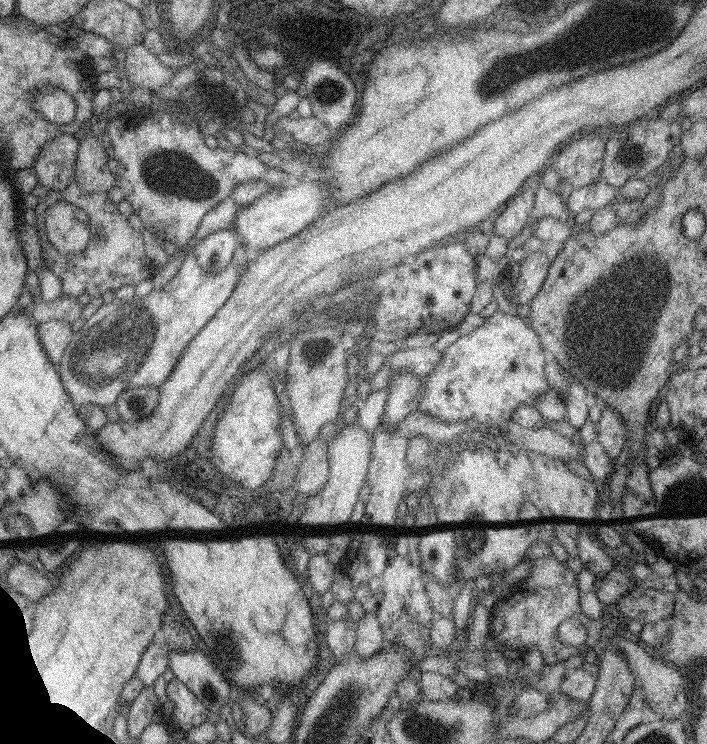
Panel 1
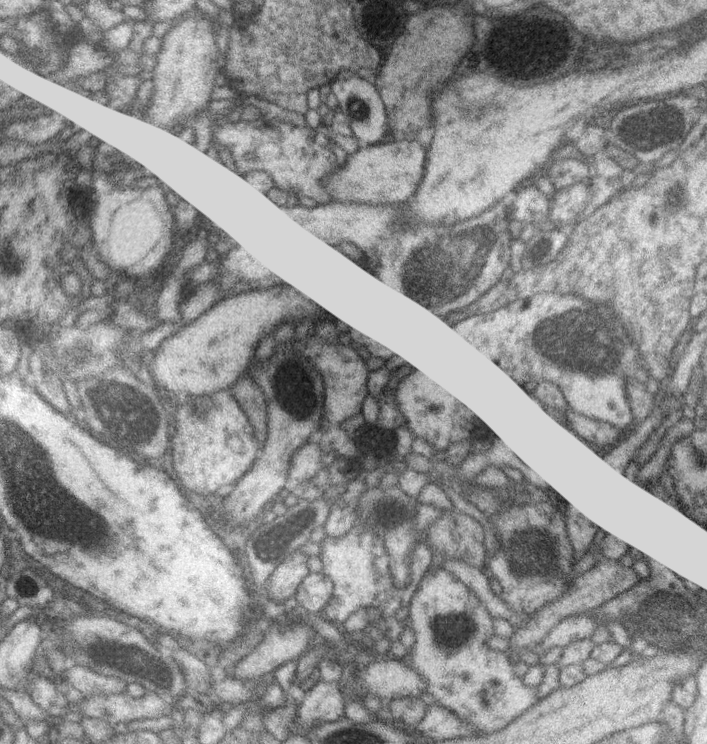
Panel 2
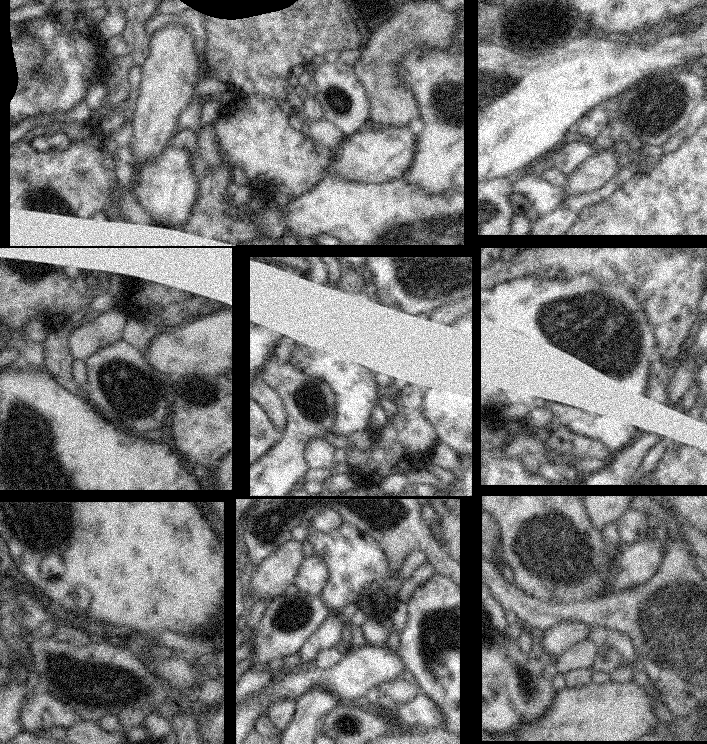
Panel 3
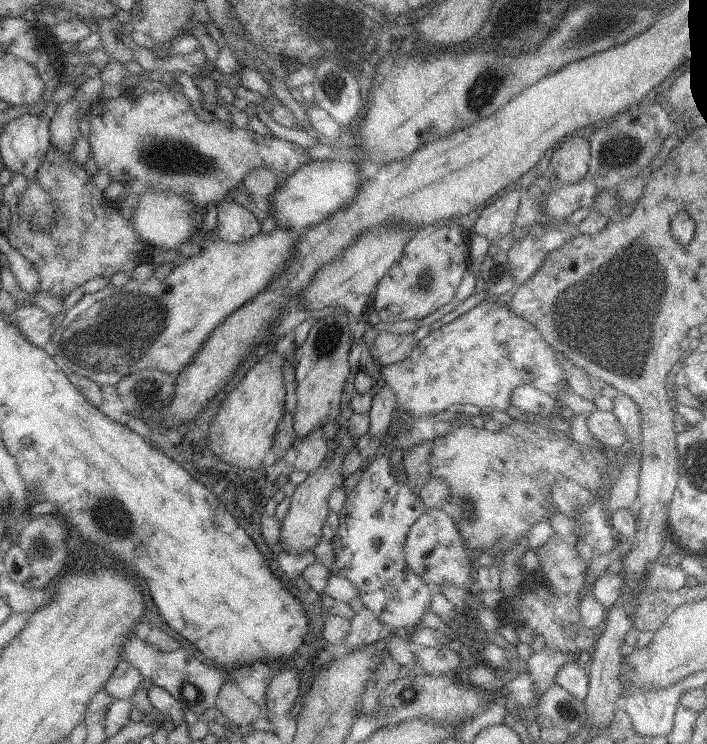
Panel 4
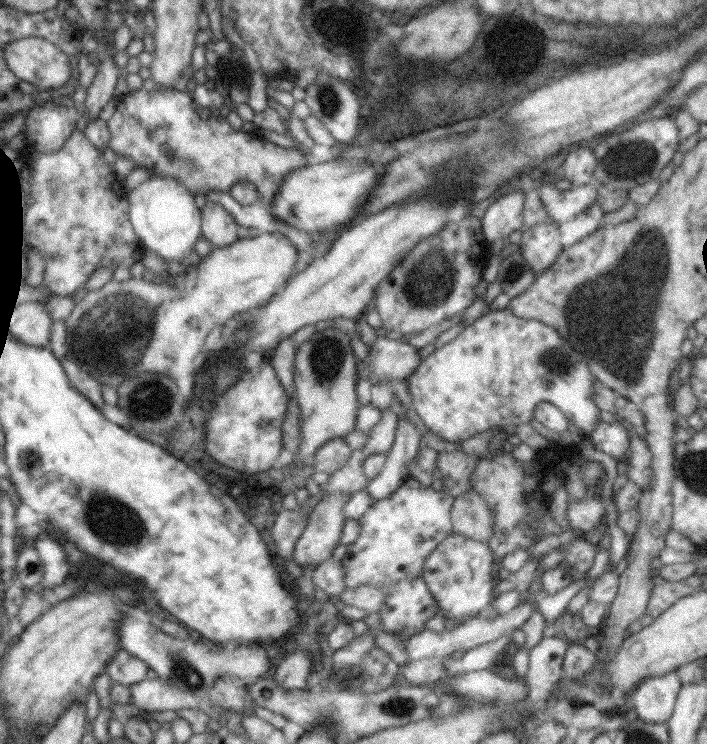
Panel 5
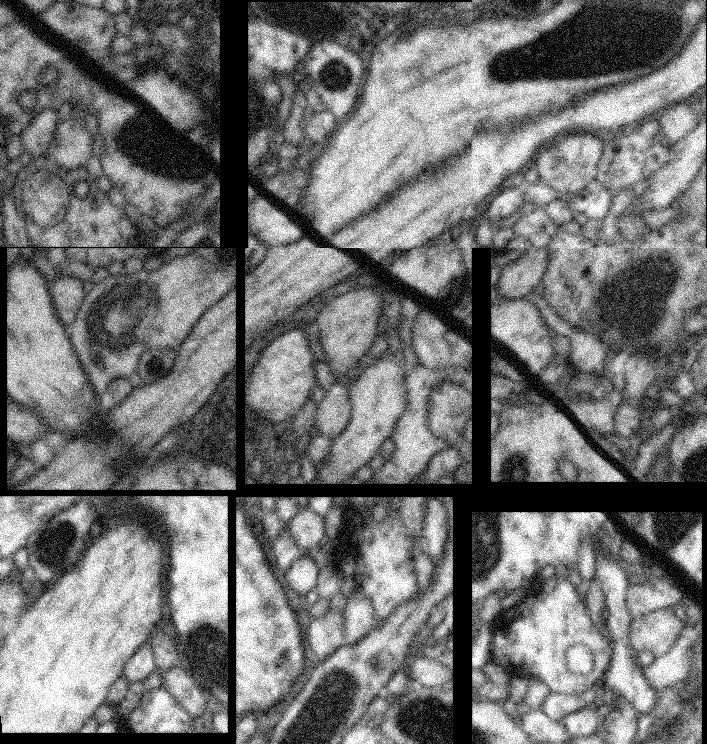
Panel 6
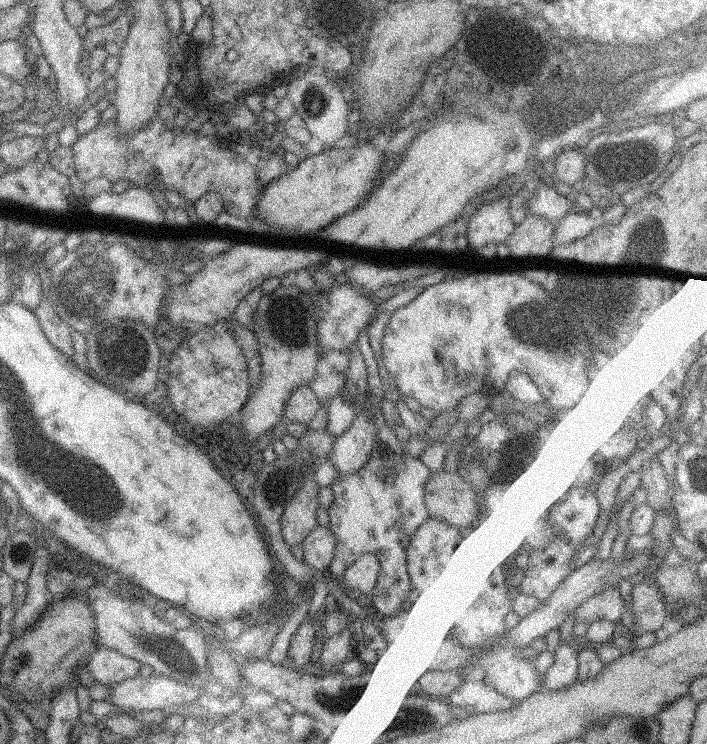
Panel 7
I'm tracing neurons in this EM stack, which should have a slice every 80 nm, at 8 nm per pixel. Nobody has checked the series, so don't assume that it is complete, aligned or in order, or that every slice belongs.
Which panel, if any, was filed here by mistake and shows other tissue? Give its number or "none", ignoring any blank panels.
none

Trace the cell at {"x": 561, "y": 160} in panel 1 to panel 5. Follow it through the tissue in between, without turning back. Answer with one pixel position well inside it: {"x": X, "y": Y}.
{"x": 580, "y": 165}

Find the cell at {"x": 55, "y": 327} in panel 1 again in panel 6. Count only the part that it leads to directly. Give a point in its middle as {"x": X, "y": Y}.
{"x": 68, "y": 294}

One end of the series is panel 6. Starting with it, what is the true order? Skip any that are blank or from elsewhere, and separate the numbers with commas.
6, 1, 4, 5, 7, 2, 3

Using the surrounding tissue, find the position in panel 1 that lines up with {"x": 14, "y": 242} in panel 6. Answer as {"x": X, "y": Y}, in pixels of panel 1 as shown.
{"x": 39, "y": 274}

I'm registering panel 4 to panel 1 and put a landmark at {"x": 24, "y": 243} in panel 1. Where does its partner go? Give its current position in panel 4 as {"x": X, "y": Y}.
{"x": 0, "y": 229}

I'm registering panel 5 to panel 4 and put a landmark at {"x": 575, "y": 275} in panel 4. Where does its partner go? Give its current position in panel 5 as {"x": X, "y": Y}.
{"x": 581, "y": 272}

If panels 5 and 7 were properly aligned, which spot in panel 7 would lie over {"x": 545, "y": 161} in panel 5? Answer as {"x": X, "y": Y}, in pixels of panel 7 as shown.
{"x": 536, "y": 158}

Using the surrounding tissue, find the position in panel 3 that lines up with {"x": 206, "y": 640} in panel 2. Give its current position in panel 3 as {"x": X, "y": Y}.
{"x": 208, "y": 647}

